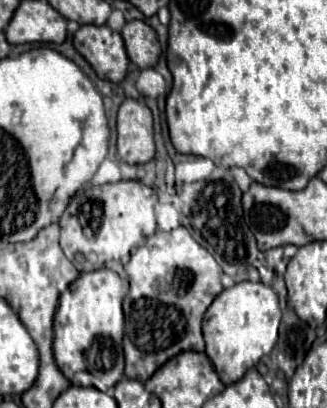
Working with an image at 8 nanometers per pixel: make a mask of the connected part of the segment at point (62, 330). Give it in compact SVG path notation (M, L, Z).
M111 269L81 273L61 295L53 321L54 359L71 385L109 391L123 377L123 297L129 281Z

